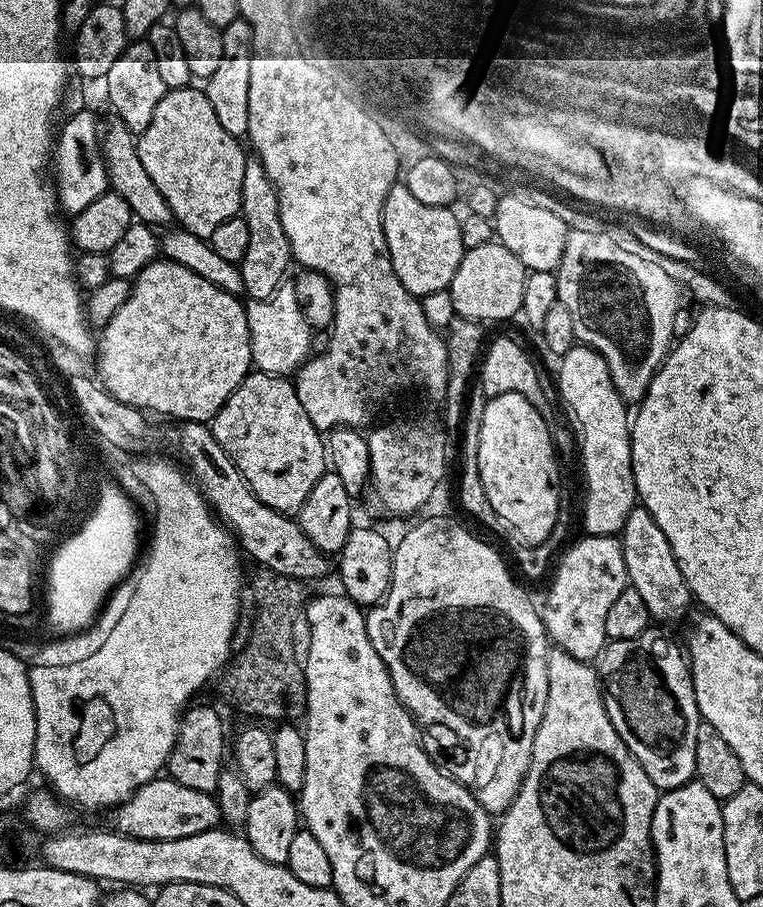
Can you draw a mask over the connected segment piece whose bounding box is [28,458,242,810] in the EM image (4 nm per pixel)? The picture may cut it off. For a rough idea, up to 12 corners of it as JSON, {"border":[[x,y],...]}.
{"border":[[148,458],[152,549],[108,644],[29,671],[35,767],[109,808],[229,663],[241,549]]}

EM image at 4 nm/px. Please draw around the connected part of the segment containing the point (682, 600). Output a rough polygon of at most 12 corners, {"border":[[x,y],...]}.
{"border":[[630,510],[618,539],[628,584],[653,621],[694,597],[662,526]]}

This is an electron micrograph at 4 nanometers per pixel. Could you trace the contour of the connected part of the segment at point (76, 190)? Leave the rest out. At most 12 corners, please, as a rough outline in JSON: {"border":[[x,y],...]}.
{"border":[[90,110],[58,128],[54,184],[77,216],[109,191],[102,124]]}

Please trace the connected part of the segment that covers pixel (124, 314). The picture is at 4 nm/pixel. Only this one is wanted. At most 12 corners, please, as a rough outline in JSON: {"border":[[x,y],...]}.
{"border":[[157,258],[99,333],[118,402],[208,422],[253,367],[243,303]]}

